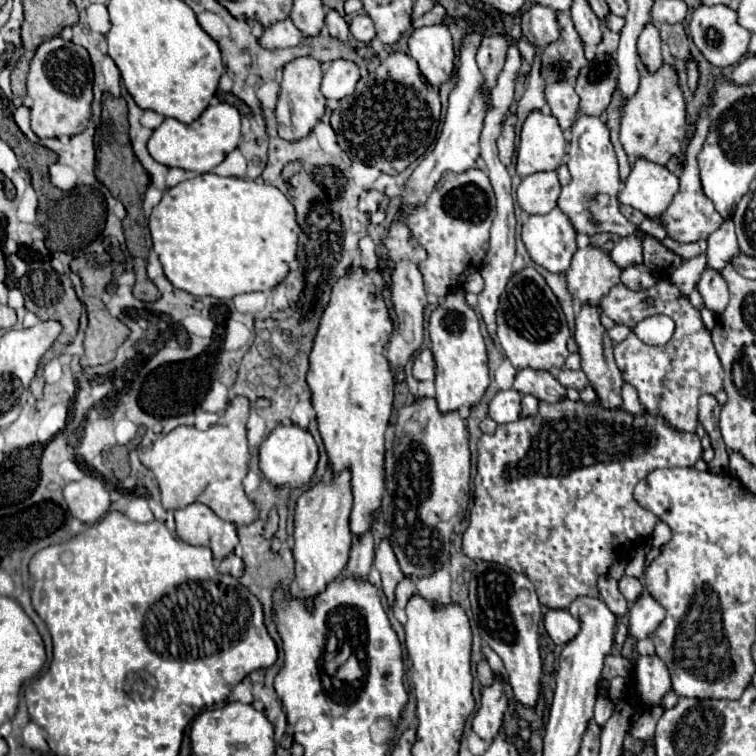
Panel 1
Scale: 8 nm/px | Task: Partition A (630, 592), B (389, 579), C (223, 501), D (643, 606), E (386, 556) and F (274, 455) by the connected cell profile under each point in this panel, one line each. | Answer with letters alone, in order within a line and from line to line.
A
B E
C
D
F

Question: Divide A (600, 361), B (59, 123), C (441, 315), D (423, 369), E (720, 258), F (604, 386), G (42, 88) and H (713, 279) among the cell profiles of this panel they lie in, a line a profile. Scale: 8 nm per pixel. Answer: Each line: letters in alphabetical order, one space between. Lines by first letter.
A F
B G
C
D
E
H

